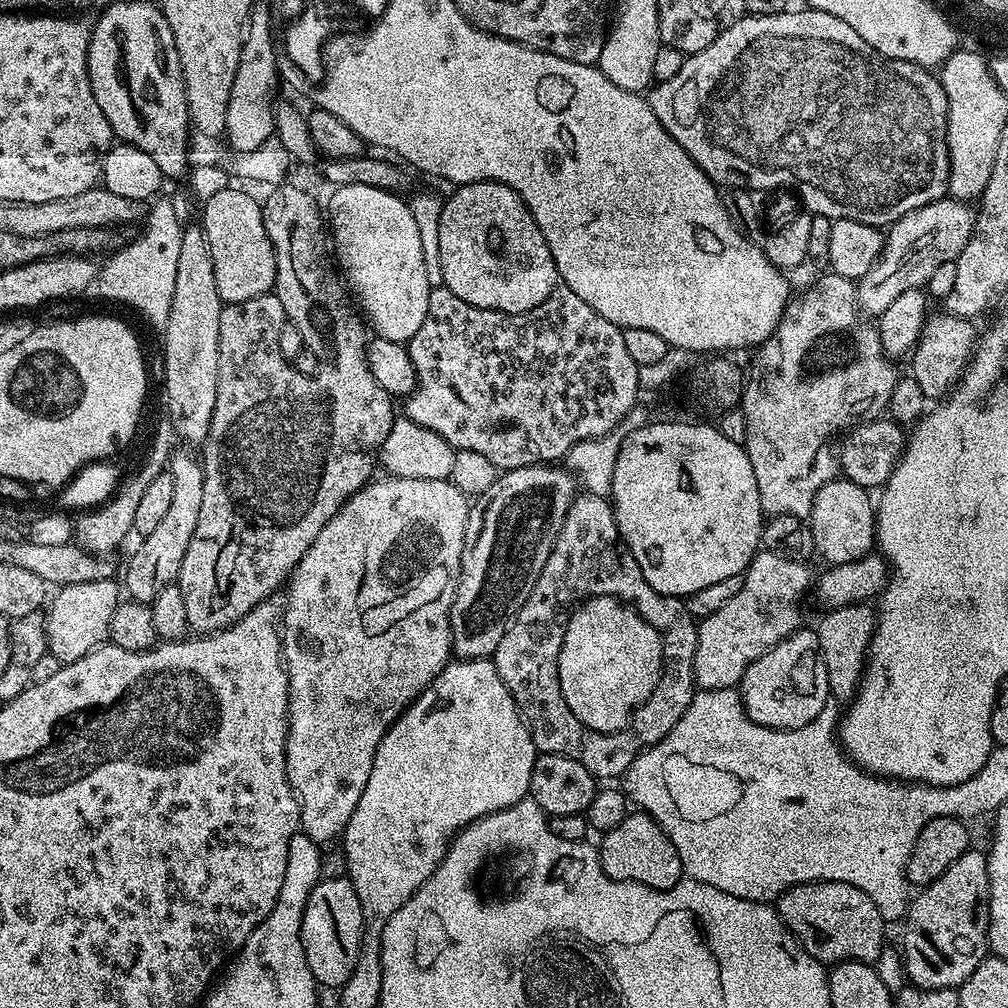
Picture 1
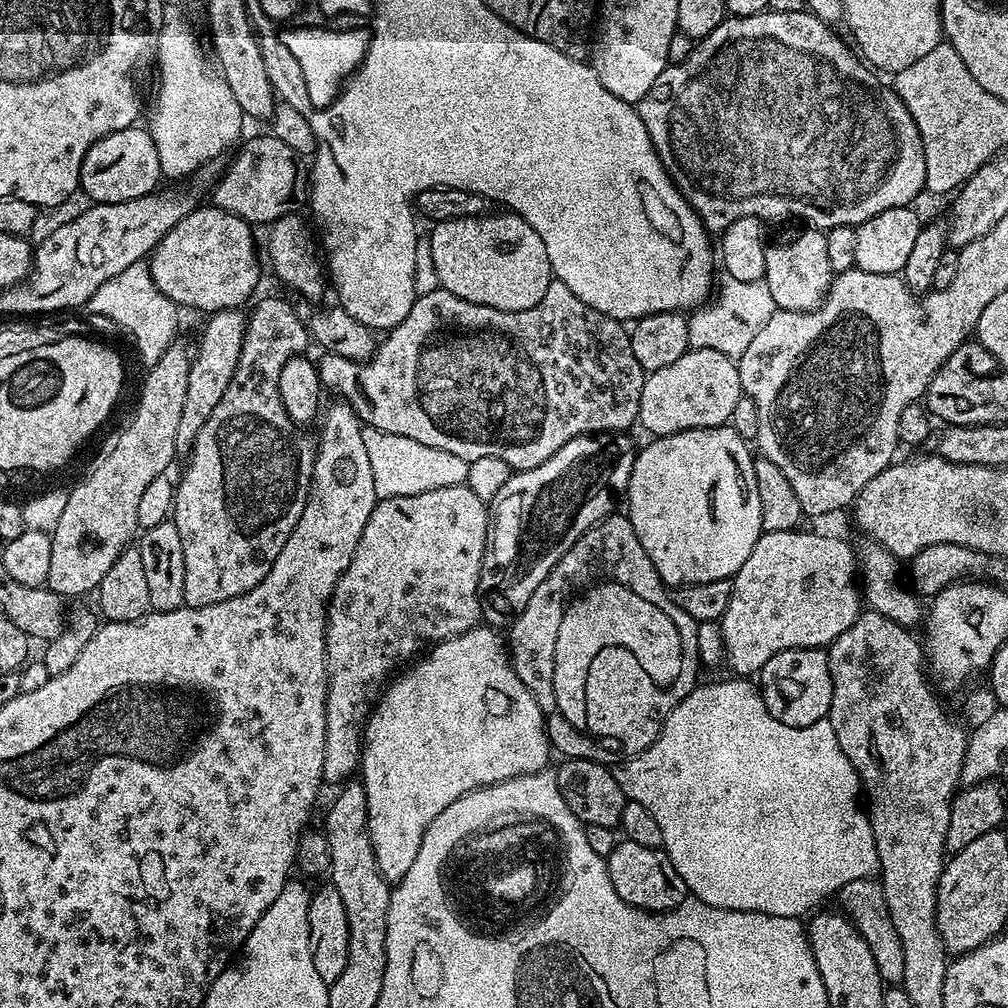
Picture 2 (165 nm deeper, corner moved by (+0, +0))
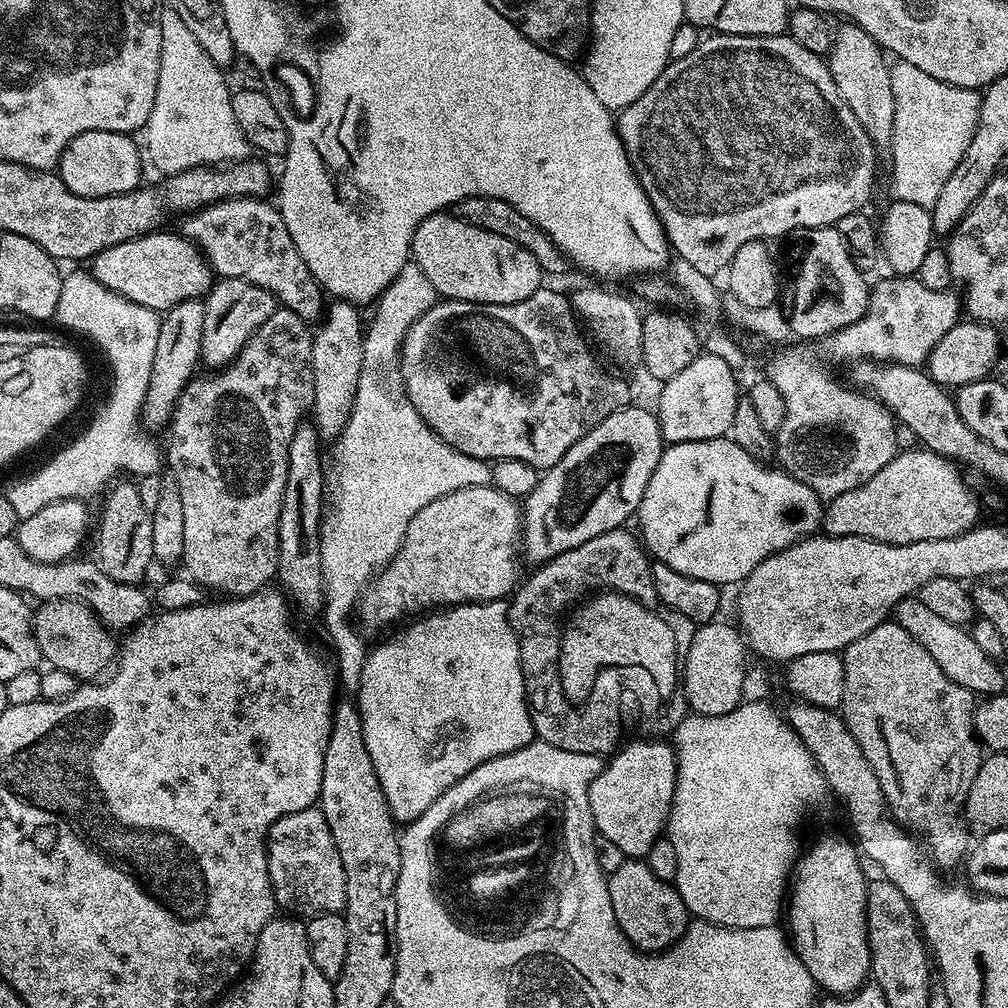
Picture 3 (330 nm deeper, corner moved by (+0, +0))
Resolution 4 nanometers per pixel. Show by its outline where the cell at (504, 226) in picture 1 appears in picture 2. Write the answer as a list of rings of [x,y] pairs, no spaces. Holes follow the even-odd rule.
[[[500,210],[497,216],[492,215],[442,220],[433,227],[436,229],[427,239],[430,242],[430,254],[434,254],[434,270],[438,270],[440,287],[458,298],[466,298],[466,302],[490,306],[494,310],[530,310],[530,306],[538,306],[538,302],[546,298],[546,286],[553,282],[550,254],[546,254],[546,246],[530,222],[511,210]]]

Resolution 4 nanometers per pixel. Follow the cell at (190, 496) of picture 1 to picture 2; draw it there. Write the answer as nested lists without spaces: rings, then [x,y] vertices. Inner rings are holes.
[[[223,308],[220,312],[211,313],[204,324],[204,333],[200,336],[200,346],[191,357],[192,365],[186,382],[186,399],[182,405],[182,415],[178,422],[176,451],[180,454],[191,453],[192,444],[198,438],[206,418],[224,400],[226,386],[234,378],[234,370],[239,366],[238,358],[244,345],[244,335],[248,329],[248,316],[240,308]]]

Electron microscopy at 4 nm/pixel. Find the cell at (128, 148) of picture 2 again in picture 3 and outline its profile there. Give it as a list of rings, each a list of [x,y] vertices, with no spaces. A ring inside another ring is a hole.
[[[90,130],[89,132],[83,132],[78,134],[72,141],[66,146],[66,150],[60,155],[60,163],[58,165],[58,175],[60,181],[67,186],[74,194],[79,196],[113,196],[114,194],[122,194],[123,192],[133,192],[135,188],[141,187],[142,180],[140,180],[140,156],[142,160],[142,152],[139,148],[136,149],[136,144],[131,135],[127,132],[107,132],[106,130]]]

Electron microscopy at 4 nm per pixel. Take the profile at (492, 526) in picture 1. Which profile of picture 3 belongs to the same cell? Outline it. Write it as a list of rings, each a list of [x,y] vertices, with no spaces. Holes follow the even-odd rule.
[[[629,406],[610,414],[610,418],[602,418],[594,430],[590,430],[553,466],[537,479],[534,490],[522,500],[522,556],[539,566],[564,551],[573,550],[590,538],[598,538],[598,534],[606,534],[615,528],[623,528],[640,510],[642,494],[646,494],[646,486],[650,482],[650,474],[654,474],[654,466],[658,466],[658,458],[662,458],[666,441],[655,411],[651,407],[635,408]]]

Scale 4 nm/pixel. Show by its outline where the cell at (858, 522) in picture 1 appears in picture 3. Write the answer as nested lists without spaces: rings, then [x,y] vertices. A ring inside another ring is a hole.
[[[919,595],[902,598],[902,602],[898,602],[896,607],[894,620],[895,623],[902,626],[902,630],[906,630],[906,634],[910,634],[910,638],[914,638],[914,642],[919,642],[924,647],[926,654],[930,654],[930,658],[934,658],[934,662],[938,662],[938,666],[942,666],[942,674],[946,674],[946,678],[950,678],[950,682],[958,682],[958,686],[966,686],[966,690],[970,690],[974,694],[1000,694],[1005,691],[1003,670],[996,665],[999,663],[993,657],[987,656],[979,648],[978,642],[974,642],[971,631],[963,624],[946,622],[946,618],[938,618],[938,614],[934,614],[934,610],[928,609],[926,602],[922,602]]]

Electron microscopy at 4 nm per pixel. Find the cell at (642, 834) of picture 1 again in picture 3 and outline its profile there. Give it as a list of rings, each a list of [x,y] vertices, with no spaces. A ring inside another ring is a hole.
[[[625,859],[624,864],[618,866],[618,870],[614,870],[608,876],[608,889],[610,890],[610,906],[614,906],[614,918],[622,930],[622,934],[626,934],[628,941],[638,951],[649,954],[664,952],[677,940],[682,939],[684,931],[688,929],[690,913],[682,902],[675,883],[658,878],[658,874],[654,874],[654,870],[650,870],[650,866],[643,859]]]

